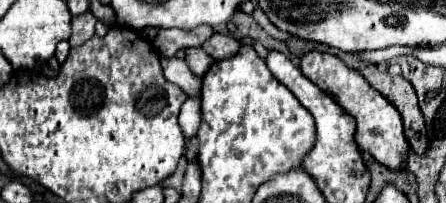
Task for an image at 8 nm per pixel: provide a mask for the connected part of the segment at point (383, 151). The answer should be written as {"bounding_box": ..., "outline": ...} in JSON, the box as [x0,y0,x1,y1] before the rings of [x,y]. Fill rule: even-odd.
{"bounding_box":[300,51,410,171],"outline":[[[310,51],[302,57],[300,69],[316,87],[320,87],[324,93],[334,97],[336,103],[358,121],[356,143],[362,151],[368,151],[370,155],[374,155],[374,159],[380,165],[388,167],[390,171],[402,171],[404,169],[404,161],[406,161],[404,155],[410,151],[410,145],[404,137],[400,113],[394,109],[392,103],[388,103],[376,89],[372,89],[368,85],[368,81],[358,71],[348,69],[336,55]]]}

